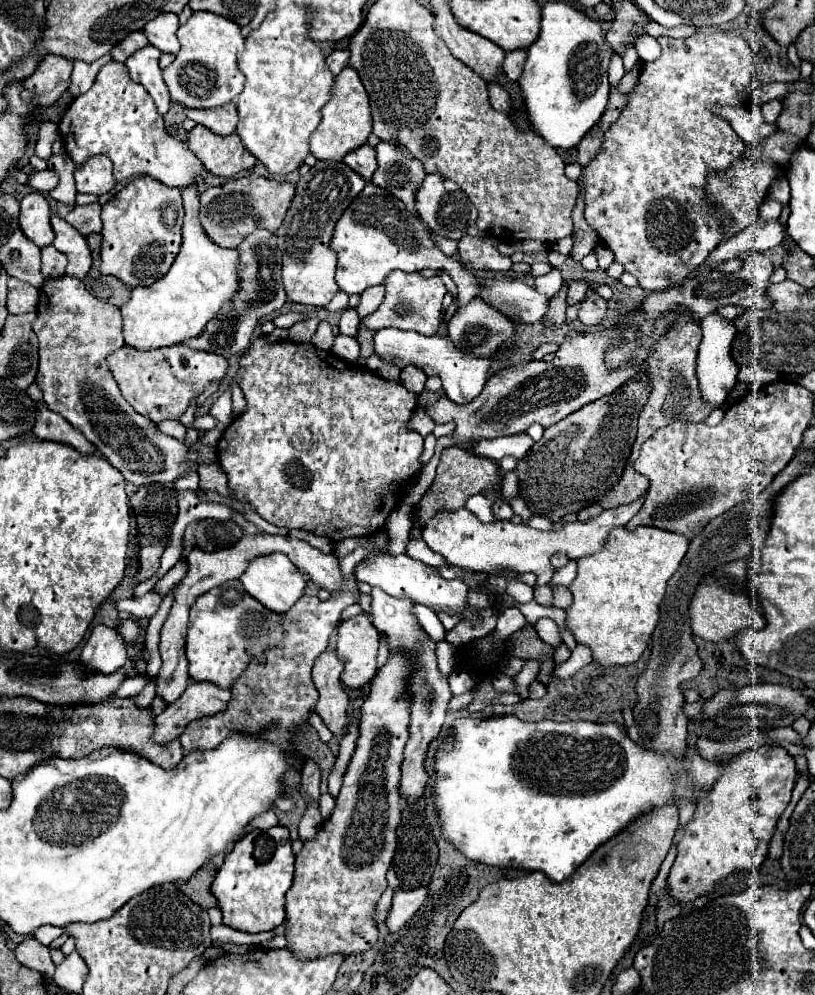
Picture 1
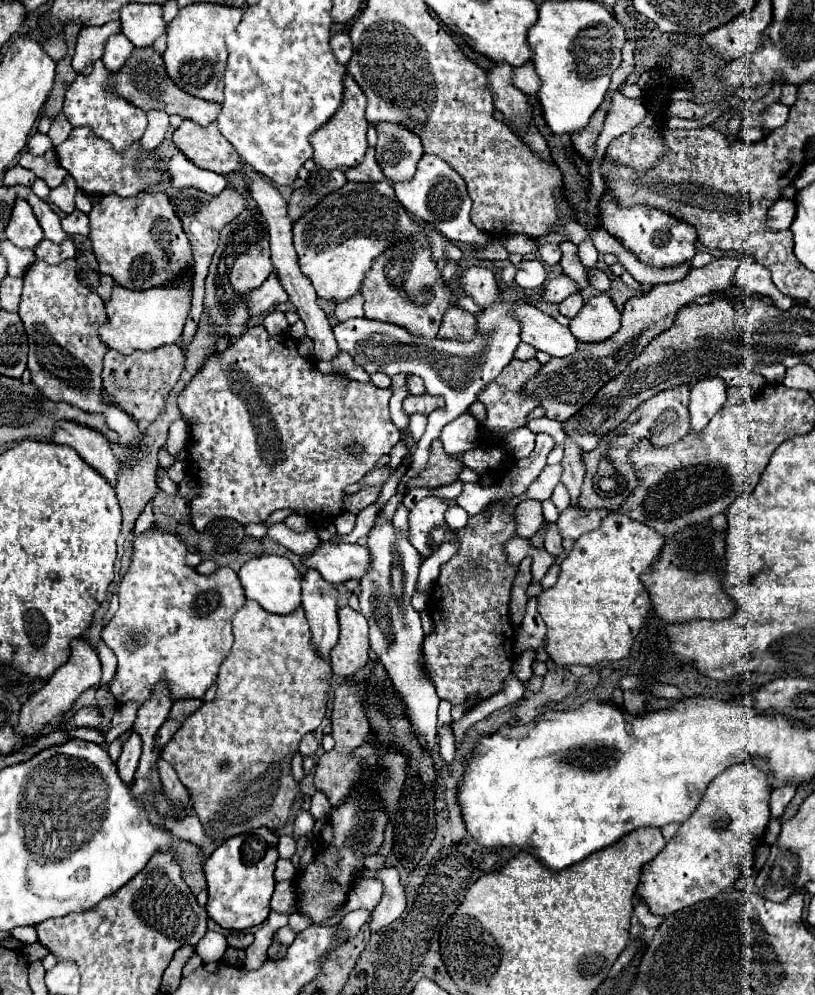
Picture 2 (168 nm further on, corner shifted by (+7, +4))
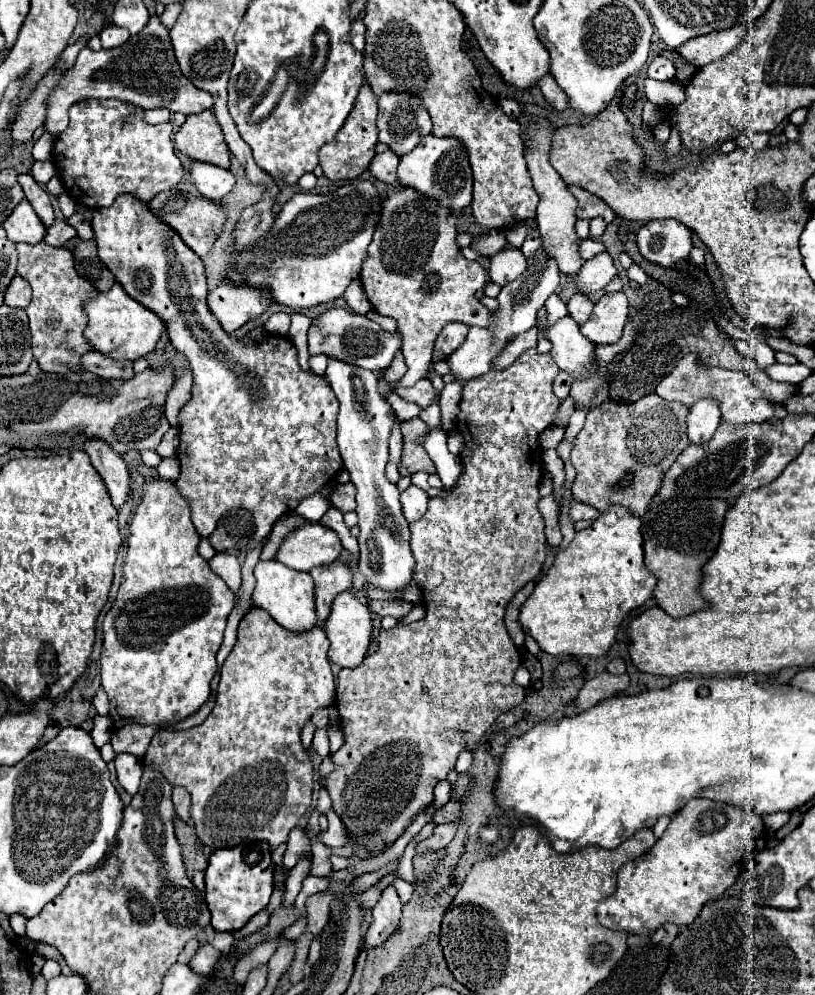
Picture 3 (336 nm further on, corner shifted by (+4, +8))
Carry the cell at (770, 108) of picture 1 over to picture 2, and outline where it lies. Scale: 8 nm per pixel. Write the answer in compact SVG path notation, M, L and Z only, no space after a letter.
M774 103L768 107L768 111L764 113L764 127L766 129L778 129L786 123L788 119L788 107L782 105L782 103Z

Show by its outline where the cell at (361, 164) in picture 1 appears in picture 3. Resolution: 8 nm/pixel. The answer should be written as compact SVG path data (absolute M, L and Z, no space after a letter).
M387 149L385 153L379 153L373 157L369 173L383 183L395 183L397 181L397 175L395 175L397 165L399 165L399 157Z

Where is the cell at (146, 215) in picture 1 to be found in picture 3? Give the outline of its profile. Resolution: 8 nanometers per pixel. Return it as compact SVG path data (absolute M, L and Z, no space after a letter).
M123 193L111 207L95 209L91 227L95 231L99 259L123 285L127 295L159 313L173 347L191 363L193 391L187 405L179 411L181 445L177 459L181 463L181 475L175 485L191 505L193 525L201 537L209 537L225 511L247 509L253 513L255 539L263 541L285 511L293 511L301 499L311 497L343 471L343 459L335 445L339 401L331 385L325 377L299 367L295 345L287 337L263 333L259 339L245 341L225 333L207 305L203 261L185 245L175 229L151 213L147 201Z

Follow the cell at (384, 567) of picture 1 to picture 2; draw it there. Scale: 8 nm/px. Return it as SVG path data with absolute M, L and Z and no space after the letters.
M320 541L320 545L314 549L312 555L302 557L302 563L308 569L316 569L328 583L346 583L348 579L360 579L368 571L370 555L368 549L362 545L348 545L348 543L336 543Z

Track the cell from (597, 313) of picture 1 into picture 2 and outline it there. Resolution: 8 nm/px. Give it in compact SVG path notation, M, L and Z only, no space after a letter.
M606 293L592 297L578 317L570 321L570 331L578 341L600 343L620 329L620 311Z

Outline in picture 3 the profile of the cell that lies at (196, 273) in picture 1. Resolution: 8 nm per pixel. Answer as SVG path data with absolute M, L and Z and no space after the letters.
M115 283L107 293L99 293L99 297L89 301L85 311L89 317L85 329L87 341L93 345L95 351L101 351L103 355L109 355L117 361L135 361L139 357L145 357L149 351L155 349L161 333L165 331L165 321L133 297L129 297L119 283Z

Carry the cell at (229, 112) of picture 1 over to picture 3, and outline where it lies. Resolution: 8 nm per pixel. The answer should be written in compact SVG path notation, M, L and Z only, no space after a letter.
M151 17L147 29L143 29L143 33L133 35L127 41L127 45L119 49L91 51L89 47L85 47L79 53L75 67L67 71L59 87L49 97L47 119L45 119L47 131L51 135L61 135L69 125L69 117L67 117L69 107L79 99L87 99L87 97L117 99L141 109L165 107L169 111L181 111L185 115L213 109L213 97L207 91L197 89L195 85L191 85L191 81L187 81L187 77L183 77L173 55L169 31L159 23L157 17Z

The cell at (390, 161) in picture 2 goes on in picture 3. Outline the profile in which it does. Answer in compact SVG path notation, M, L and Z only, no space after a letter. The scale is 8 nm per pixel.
M383 95L379 99L379 141L399 157L411 153L431 133L431 121L417 97Z

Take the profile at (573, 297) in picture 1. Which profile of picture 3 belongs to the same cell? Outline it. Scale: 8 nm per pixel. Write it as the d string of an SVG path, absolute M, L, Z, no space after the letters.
M573 295L569 301L567 301L567 309L569 309L569 315L575 319L575 323L583 325L587 321L587 317L591 315L591 309L593 309L593 303L589 297L585 295Z

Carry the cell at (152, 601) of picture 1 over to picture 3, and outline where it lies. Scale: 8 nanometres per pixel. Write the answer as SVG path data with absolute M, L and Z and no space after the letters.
M155 481L143 487L143 501L137 505L131 525L129 525L129 539L127 539L127 559L123 565L123 583L119 587L119 593L115 597L113 607L105 615L105 633L103 633L103 653L101 653L101 685L107 691L111 709L109 715L113 719L113 727L121 729L125 723L141 723L141 725L165 725L165 723L177 723L183 721L185 717L193 715L207 699L209 699L209 683L215 677L217 671L217 651L223 643L223 631L227 625L227 617L233 611L235 605L235 595L227 587L227 583L209 569L209 563L197 553L197 545L201 541L195 525L191 523L191 513L189 513L187 501L179 495L175 489L175 483L167 481Z

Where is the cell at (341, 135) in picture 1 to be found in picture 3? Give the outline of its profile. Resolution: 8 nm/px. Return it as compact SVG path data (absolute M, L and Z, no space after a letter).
M363 83L351 113L349 113L347 121L343 123L343 129L339 129L339 133L333 137L333 141L329 141L327 145L323 145L319 149L319 165L323 167L325 177L351 181L351 179L357 179L363 171L367 171L367 167L375 155L373 149L377 143L375 119L377 119L377 99L371 93L371 87L367 83Z

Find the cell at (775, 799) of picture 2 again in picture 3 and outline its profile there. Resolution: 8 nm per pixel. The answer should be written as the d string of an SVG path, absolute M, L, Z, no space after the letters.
M771 813L771 815L763 815L763 823L769 831L777 831L779 827L783 827L789 821L789 813Z

